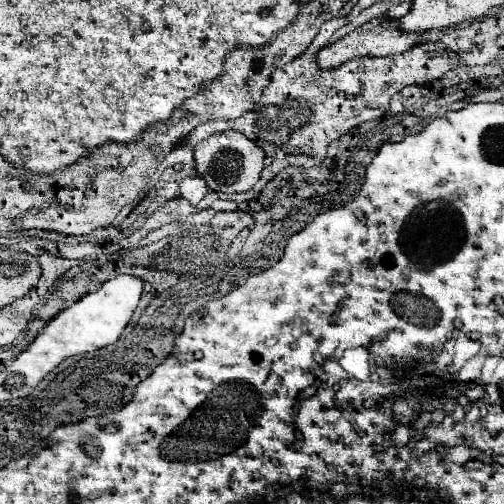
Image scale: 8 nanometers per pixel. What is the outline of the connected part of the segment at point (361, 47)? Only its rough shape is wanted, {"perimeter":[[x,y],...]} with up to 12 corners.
{"perimeter":[[372,19],[320,49],[318,69],[404,53],[422,33]]}

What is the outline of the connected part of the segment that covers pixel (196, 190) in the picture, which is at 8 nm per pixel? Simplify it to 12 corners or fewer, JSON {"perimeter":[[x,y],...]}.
{"perimeter":[[202,177],[180,181],[180,195],[198,205],[208,187]]}

